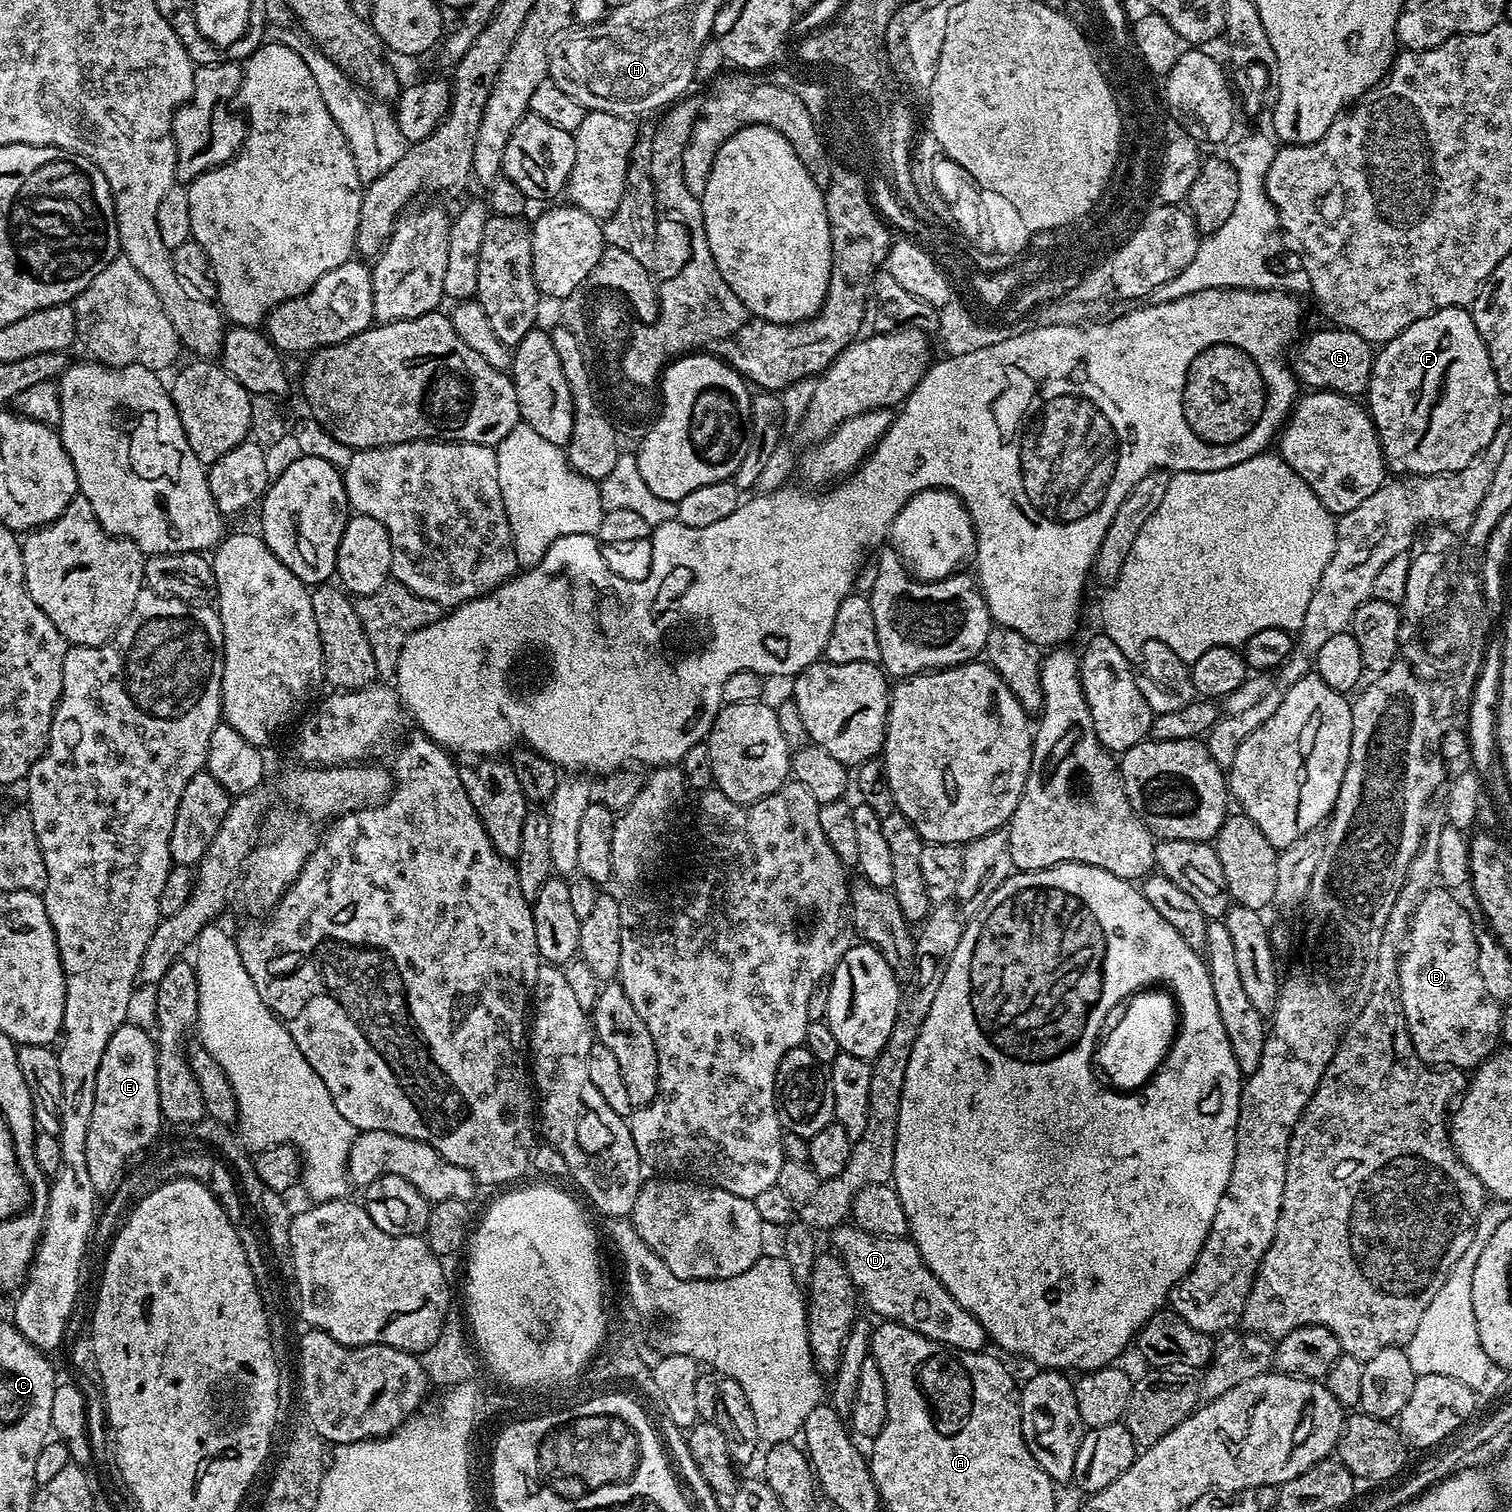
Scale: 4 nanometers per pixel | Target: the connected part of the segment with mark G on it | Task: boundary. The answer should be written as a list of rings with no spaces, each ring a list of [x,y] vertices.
[[[1324,327],[1328,328],[1322,329],[1321,332],[1312,332],[1308,337],[1305,335],[1304,345],[1302,340],[1295,349],[1290,367],[1295,372],[1297,381],[1304,383],[1305,380],[1309,384],[1307,387],[1312,390],[1327,390],[1353,398],[1363,397],[1367,393],[1372,373],[1373,345],[1348,328]]]

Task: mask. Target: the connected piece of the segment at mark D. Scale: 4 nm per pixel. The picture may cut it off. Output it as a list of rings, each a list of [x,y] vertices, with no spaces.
[[[845,1222],[837,1228],[833,1228],[830,1233],[832,1239],[831,1247],[835,1255],[840,1257],[841,1262],[846,1266],[846,1270],[852,1279],[852,1285],[857,1293],[877,1312],[880,1316],[885,1316],[885,1321],[901,1328],[908,1328],[917,1336],[930,1338],[933,1344],[946,1344],[948,1347],[958,1352],[979,1352],[986,1344],[984,1327],[938,1282],[938,1278],[926,1266],[922,1254],[912,1243],[911,1239],[898,1236],[876,1236],[873,1232],[863,1232],[857,1228],[855,1223]]]

